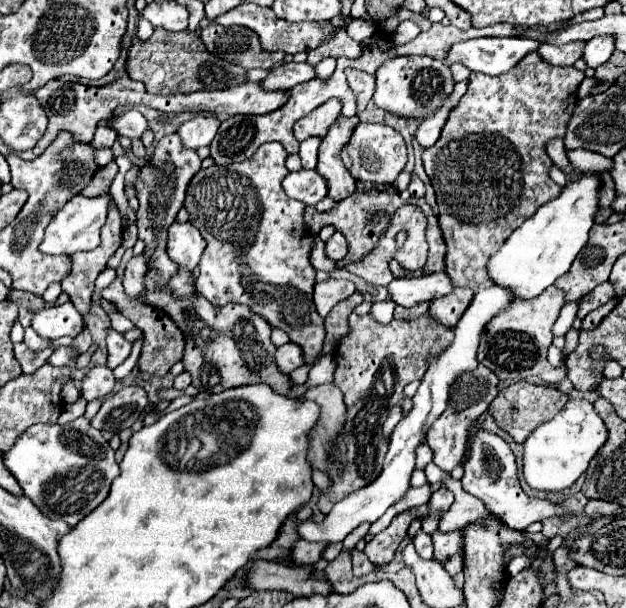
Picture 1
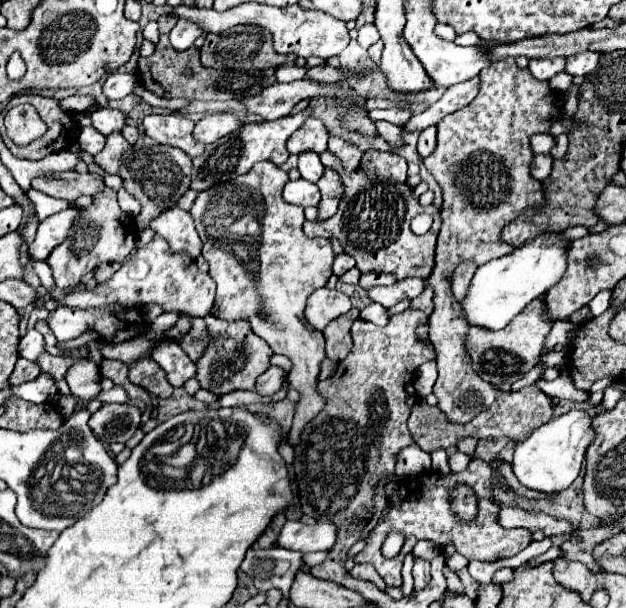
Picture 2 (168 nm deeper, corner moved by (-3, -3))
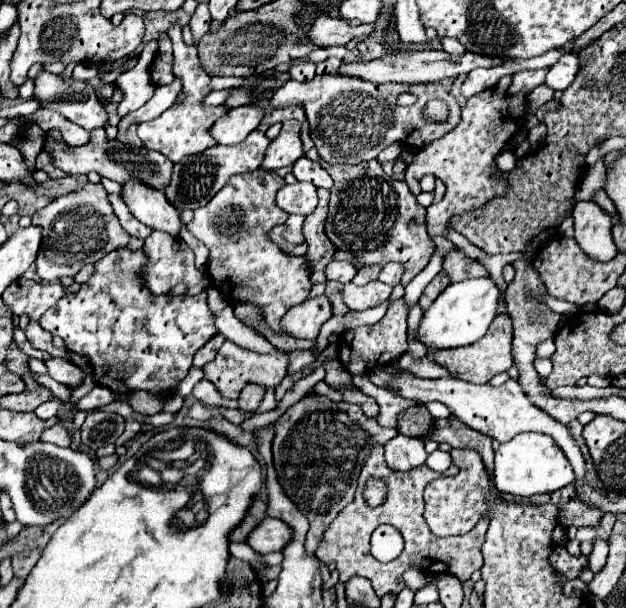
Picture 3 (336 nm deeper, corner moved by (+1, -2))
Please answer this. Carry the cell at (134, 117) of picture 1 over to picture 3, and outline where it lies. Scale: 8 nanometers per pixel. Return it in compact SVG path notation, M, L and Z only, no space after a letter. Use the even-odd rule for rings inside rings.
M42 72L38 78L36 78L36 90L34 90L34 96L42 102L44 108L50 108L50 110L56 110L60 112L64 118L68 118L70 122L74 124L80 124L84 130L92 132L96 128L104 128L108 126L108 114L104 110L102 104L98 104L98 96L96 92L92 90L90 84L82 82L82 80L72 80L72 78L62 78L58 74L52 74L52 72Z

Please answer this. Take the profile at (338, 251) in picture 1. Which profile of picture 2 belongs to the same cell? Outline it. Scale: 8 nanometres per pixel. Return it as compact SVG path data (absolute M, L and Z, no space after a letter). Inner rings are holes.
M342 253L342 255L338 255L338 257L334 259L332 273L334 273L336 277L340 277L340 275L344 275L348 269L352 269L352 267L354 267L354 259L352 259L352 257L348 257L346 253Z

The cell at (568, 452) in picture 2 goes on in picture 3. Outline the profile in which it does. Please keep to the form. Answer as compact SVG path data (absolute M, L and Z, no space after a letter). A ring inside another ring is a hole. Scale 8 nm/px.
M522 432L512 440L504 442L496 450L496 464L494 464L494 482L496 488L502 492L510 492L516 496L532 496L532 494L550 494L560 490L576 480L566 454L552 436L538 434L538 432Z

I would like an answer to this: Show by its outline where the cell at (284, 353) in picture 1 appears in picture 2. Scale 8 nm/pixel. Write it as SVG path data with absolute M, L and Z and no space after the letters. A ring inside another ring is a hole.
M270 367L266 373L262 373L262 377L258 377L256 381L256 393L258 395L274 395L276 391L280 391L284 381L284 371L278 367Z

